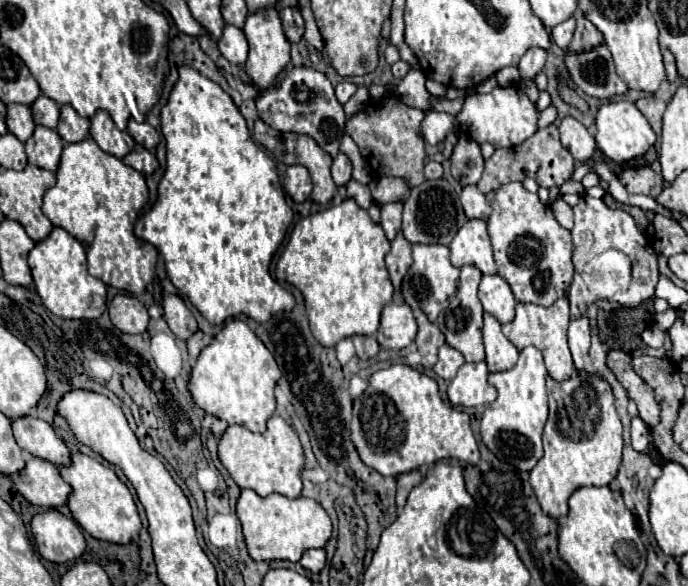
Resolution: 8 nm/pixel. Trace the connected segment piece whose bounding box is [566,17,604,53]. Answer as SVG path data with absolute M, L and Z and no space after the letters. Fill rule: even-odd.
M578 17L578 27L574 33L572 43L568 45L568 53L580 53L580 51L590 51L598 45L602 45L604 39L600 35L600 31L596 31L596 27L592 27L592 23L584 17Z

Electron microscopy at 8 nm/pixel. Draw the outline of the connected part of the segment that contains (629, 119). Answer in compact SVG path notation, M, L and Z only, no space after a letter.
M608 101L598 109L596 115L596 147L612 161L624 163L636 157L642 157L654 143L656 133L652 131L646 117L636 109L634 103L628 101Z

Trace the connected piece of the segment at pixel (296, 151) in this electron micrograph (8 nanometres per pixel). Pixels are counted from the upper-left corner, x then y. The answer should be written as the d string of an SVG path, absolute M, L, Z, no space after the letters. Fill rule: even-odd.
M258 119L256 125L254 125L254 139L258 143L262 143L280 163L284 163L284 165L304 165L310 171L310 177L312 177L312 183L314 183L310 199L314 203L328 205L332 201L332 197L336 195L336 185L334 185L332 177L330 177L332 157L326 151L322 151L312 137L308 137L308 135L296 135L296 133L280 133L280 131L274 131L264 121Z

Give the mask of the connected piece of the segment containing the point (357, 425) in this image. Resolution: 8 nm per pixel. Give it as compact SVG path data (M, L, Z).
M392 365L384 371L378 371L370 377L370 387L364 395L354 403L354 417L352 417L352 441L360 459L374 471L384 477L398 477L402 473L420 469L422 465L432 465L440 459L460 459L468 465L476 465L480 461L478 445L474 433L470 429L468 413L444 405L438 395L438 385L434 379L418 373L408 365Z

